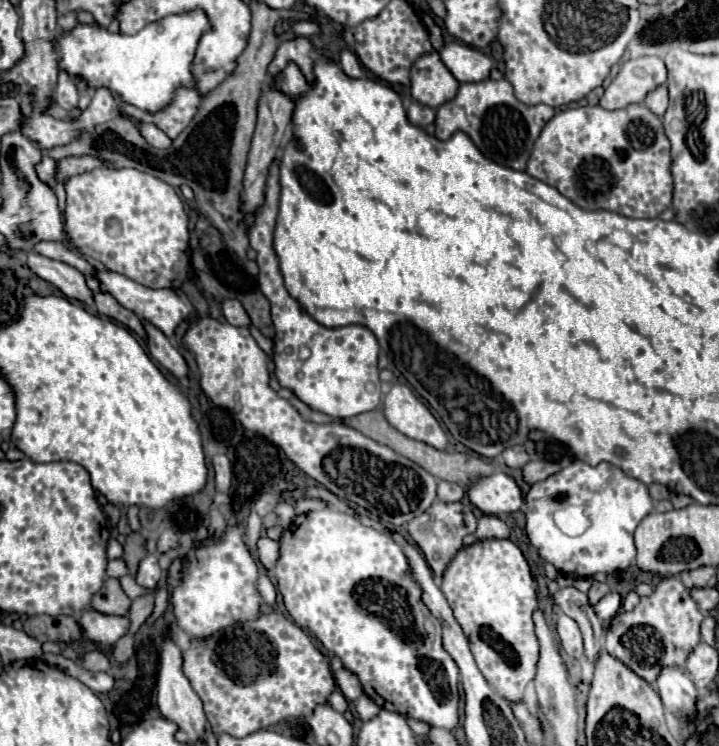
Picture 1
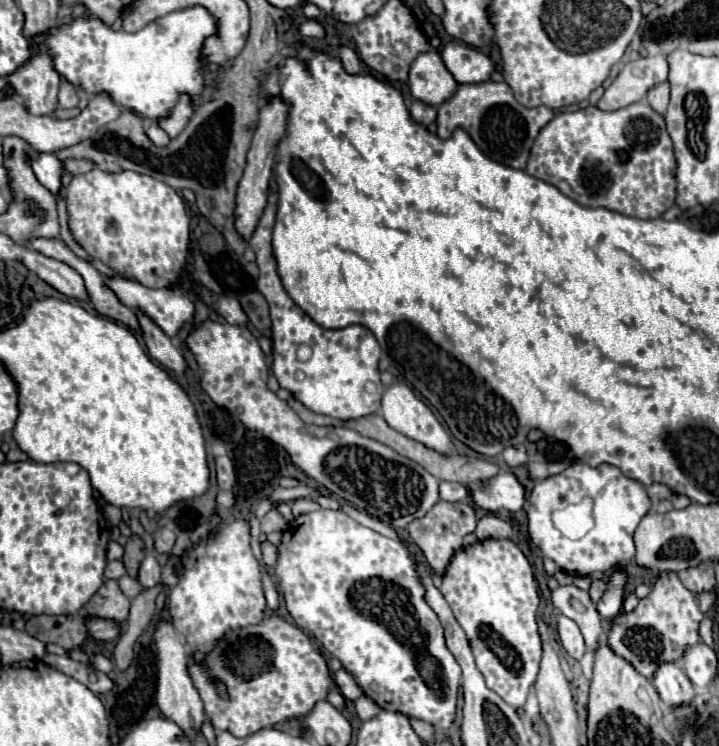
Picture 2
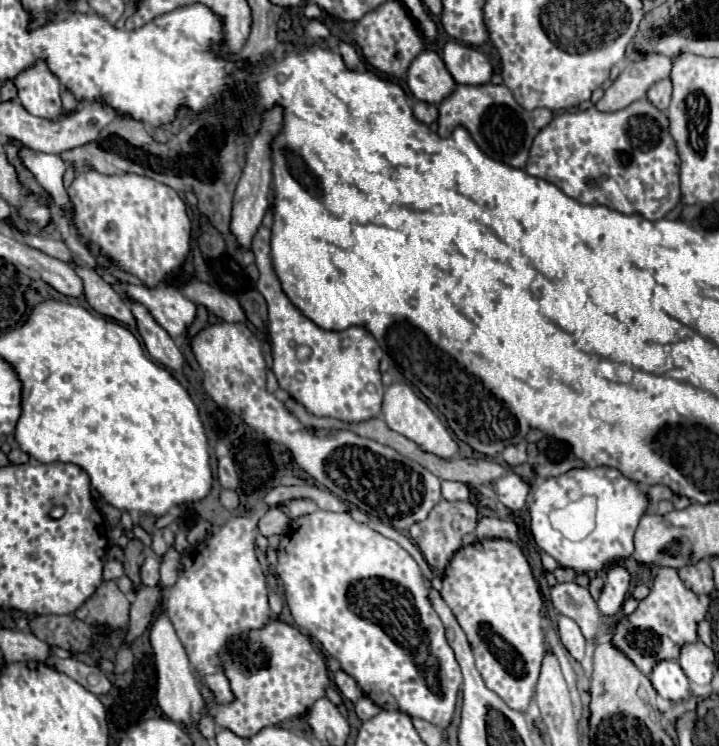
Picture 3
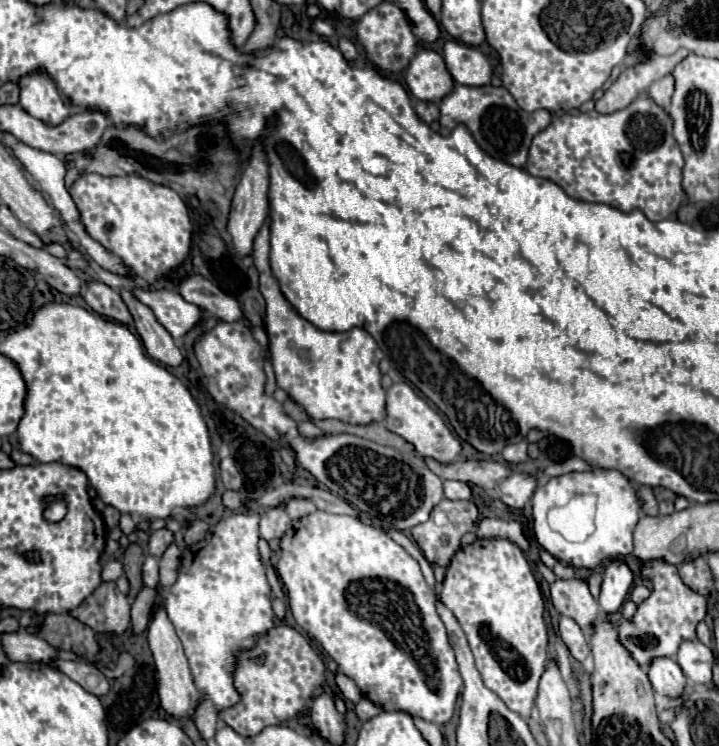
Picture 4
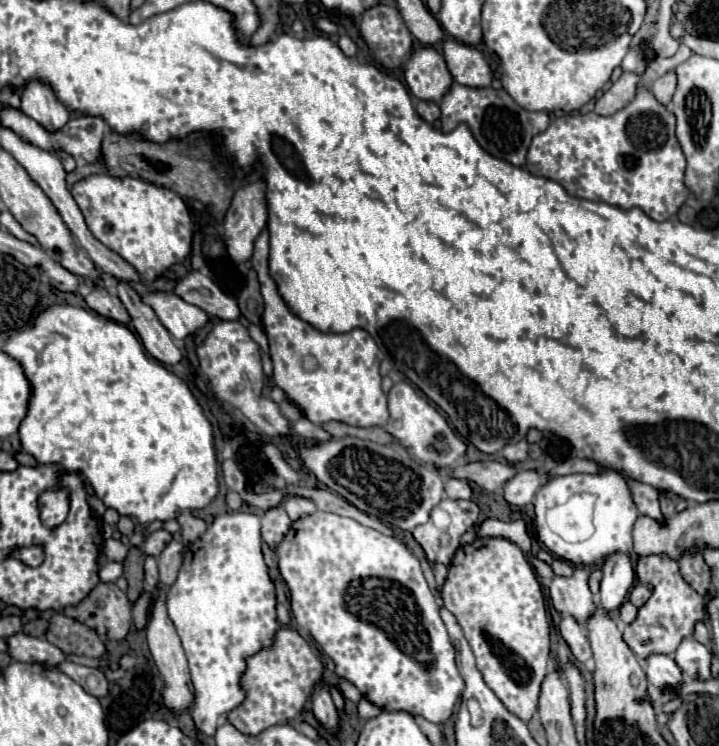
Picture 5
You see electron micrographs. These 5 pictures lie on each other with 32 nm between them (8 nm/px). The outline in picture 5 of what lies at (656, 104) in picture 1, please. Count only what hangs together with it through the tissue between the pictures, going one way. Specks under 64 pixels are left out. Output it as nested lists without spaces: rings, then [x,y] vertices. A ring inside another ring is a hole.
[[[674,70],[666,72],[664,76],[660,76],[658,80],[652,82],[652,92],[654,92],[654,96],[656,96],[662,104],[666,104],[666,106],[670,104],[672,96],[674,96],[674,90],[676,90],[676,72],[674,72]]]

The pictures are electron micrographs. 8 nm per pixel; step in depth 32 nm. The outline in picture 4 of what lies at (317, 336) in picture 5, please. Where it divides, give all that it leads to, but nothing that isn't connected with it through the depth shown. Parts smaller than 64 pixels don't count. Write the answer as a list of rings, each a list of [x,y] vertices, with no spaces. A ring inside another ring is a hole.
[[[270,220],[264,222],[258,236],[254,238],[252,258],[256,270],[260,272],[260,292],[266,300],[264,326],[270,342],[270,356],[278,388],[284,388],[288,396],[306,410],[310,420],[336,418],[348,424],[384,422],[386,392],[380,386],[378,364],[382,360],[382,352],[376,340],[364,328],[352,328],[348,332],[322,332],[294,312],[270,272],[268,224]],[[302,350],[310,354],[310,362],[304,360],[300,354]]]

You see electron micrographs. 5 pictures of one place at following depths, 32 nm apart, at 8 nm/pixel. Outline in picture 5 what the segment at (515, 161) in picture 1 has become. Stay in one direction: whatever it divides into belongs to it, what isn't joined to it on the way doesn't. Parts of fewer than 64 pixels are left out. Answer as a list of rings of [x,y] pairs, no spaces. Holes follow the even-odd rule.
[[[452,84],[440,102],[442,128],[456,128],[458,124],[468,124],[478,144],[496,158],[502,158],[514,166],[524,166],[530,140],[548,128],[550,116],[546,112],[530,112],[520,108],[506,90],[498,92],[494,88],[468,88],[462,84]]]

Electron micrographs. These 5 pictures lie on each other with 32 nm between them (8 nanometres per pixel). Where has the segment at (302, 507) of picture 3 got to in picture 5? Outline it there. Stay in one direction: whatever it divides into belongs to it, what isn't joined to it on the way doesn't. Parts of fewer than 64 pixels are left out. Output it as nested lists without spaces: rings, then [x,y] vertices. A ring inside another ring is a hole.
[[[286,496],[284,508],[286,508],[290,520],[298,520],[300,516],[306,516],[306,514],[314,512],[314,502],[304,498],[304,496]]]

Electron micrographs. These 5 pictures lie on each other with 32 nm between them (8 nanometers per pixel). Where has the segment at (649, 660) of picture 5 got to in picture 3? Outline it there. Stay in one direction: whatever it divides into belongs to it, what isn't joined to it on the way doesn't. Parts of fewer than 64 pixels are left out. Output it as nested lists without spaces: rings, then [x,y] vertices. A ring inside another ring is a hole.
[[[676,660],[656,662],[656,668],[652,668],[650,672],[650,682],[656,692],[670,702],[680,702],[692,696],[688,678]]]

